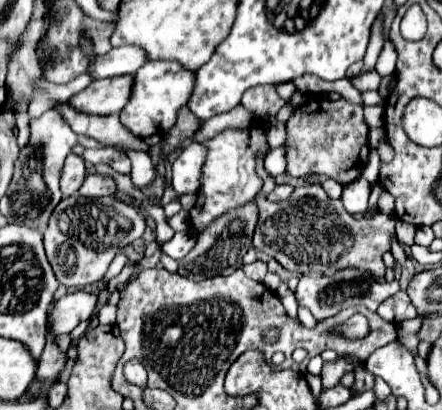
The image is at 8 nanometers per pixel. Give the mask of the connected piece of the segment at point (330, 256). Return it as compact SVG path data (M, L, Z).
M303 185L295 187L291 197L281 201L281 203L271 203L263 197L263 191L257 195L257 203L261 207L259 211L259 221L255 227L253 235L253 247L265 255L271 255L277 259L287 271L299 273L299 275L333 275L339 269L345 267L359 267L369 273L375 273L377 277L385 275L385 265L383 265L383 253L389 251L391 247L391 237L395 235L395 223L397 217L393 215L383 215L377 213L371 219L361 219L357 221L353 215L349 215L339 199L331 199L321 185Z

